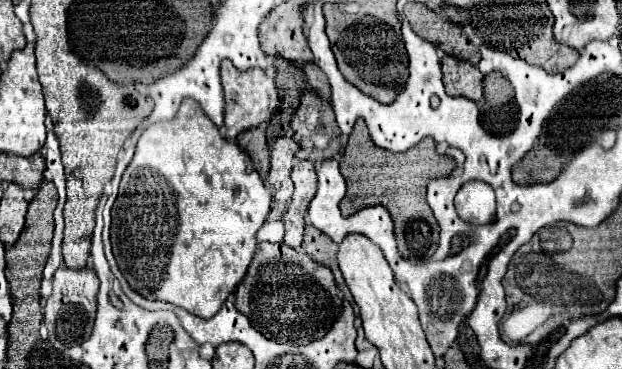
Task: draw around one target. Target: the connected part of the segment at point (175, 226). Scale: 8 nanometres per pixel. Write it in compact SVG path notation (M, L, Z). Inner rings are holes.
M184 99L172 121L148 125L128 163L112 207L112 251L130 287L146 299L160 299L184 307L204 319L218 313L230 291L246 275L256 251L256 233L266 221L272 193L262 183L254 163L236 141L222 137L194 99Z

